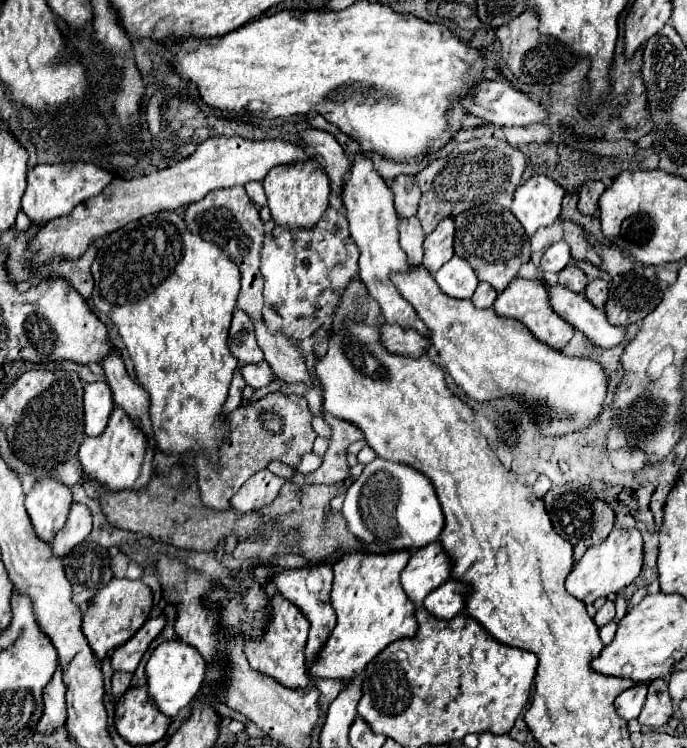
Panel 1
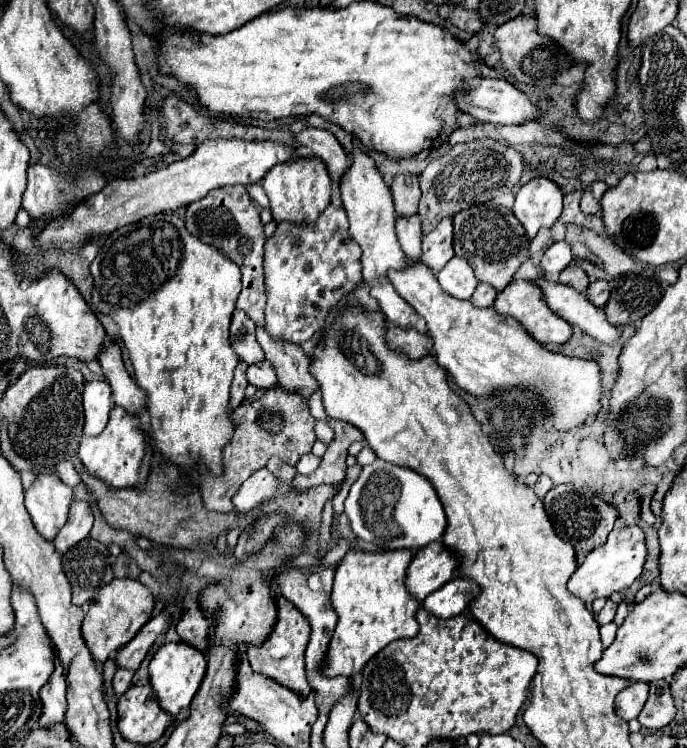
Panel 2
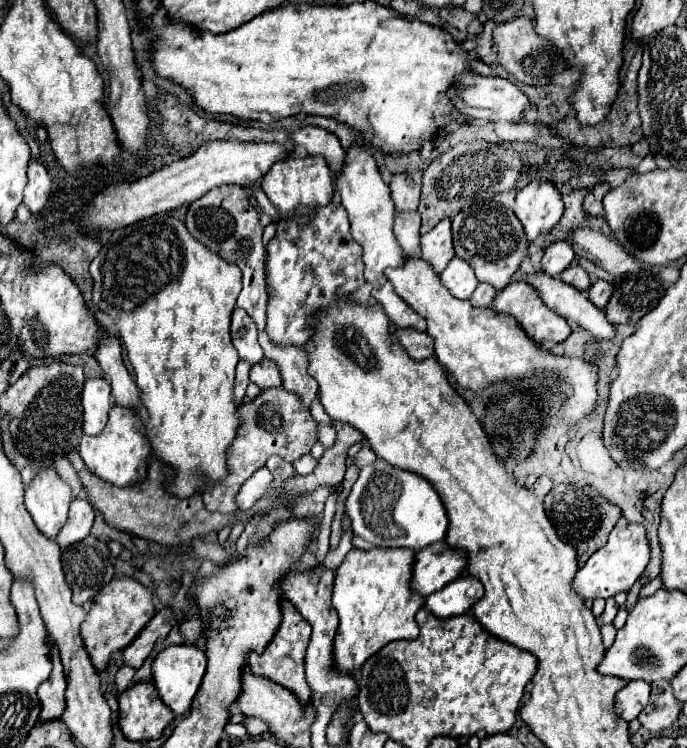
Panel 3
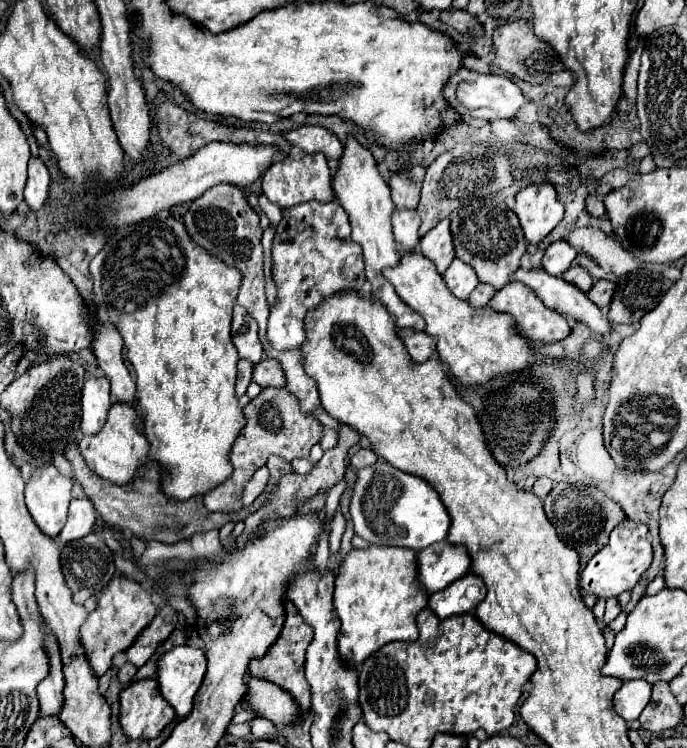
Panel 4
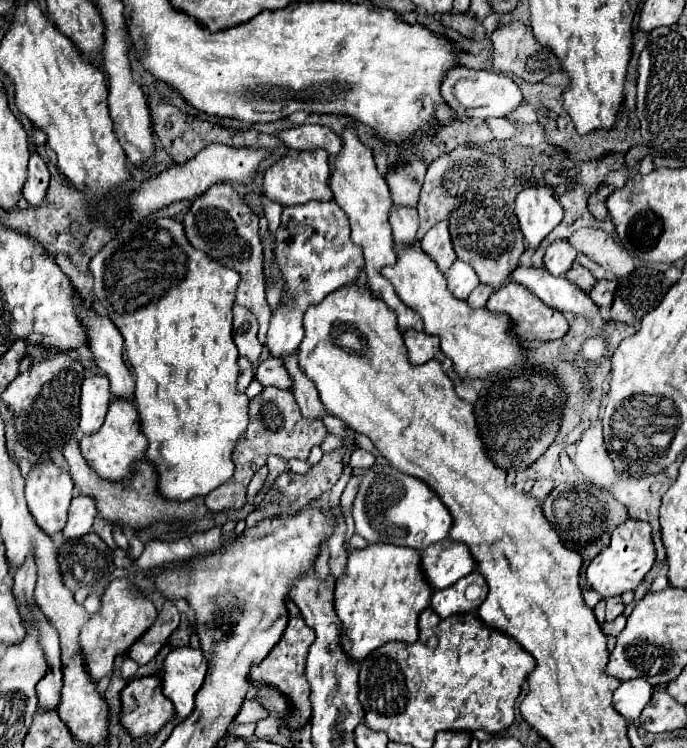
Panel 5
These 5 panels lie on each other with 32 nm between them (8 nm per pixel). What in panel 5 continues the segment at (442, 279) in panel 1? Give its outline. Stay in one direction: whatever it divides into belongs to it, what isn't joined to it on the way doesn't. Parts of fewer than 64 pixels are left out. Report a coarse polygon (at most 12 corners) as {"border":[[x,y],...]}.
{"border":[[462,260],[446,272],[450,294],[466,300],[480,284],[474,268]]}

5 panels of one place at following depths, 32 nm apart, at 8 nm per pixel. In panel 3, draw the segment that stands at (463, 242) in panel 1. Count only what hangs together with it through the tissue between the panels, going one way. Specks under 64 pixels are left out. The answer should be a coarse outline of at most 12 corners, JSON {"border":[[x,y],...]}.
{"border":[[494,200],[452,218],[456,256],[480,282],[512,282],[528,240]]}

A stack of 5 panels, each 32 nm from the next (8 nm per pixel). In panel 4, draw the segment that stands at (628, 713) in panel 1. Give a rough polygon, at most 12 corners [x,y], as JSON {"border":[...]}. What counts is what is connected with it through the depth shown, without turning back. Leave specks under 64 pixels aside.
{"border":[[624,682],[614,710],[630,724],[648,704],[652,686]]}

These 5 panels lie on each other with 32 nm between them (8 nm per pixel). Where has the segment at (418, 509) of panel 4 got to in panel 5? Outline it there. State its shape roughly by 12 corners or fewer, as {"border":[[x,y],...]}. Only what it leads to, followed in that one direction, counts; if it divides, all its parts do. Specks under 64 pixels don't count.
{"border":[[358,470],[356,534],[420,552],[454,520],[428,484]]}

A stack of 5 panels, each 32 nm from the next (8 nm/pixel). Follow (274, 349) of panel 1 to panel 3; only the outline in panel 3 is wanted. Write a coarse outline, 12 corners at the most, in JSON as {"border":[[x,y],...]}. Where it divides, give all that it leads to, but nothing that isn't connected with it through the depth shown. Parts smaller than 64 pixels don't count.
{"border":[[266,332],[258,342],[282,374],[282,386],[310,408],[318,384],[308,376],[304,348],[276,348]]}

